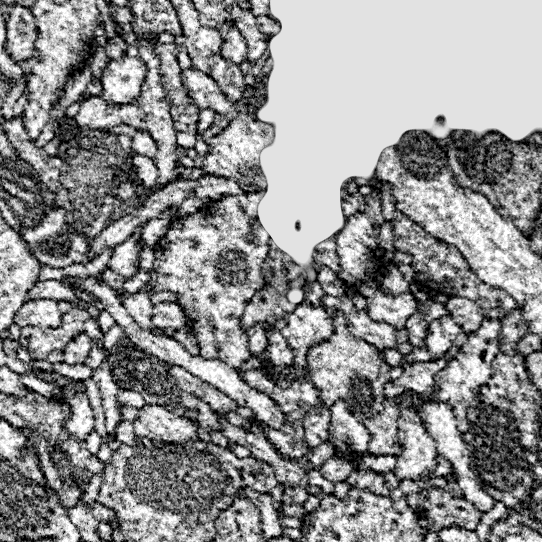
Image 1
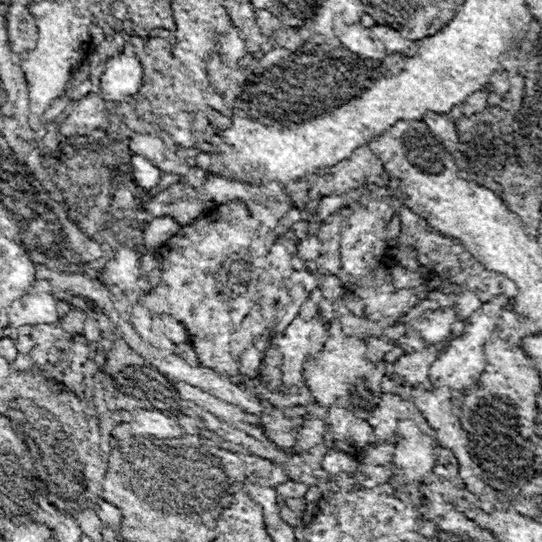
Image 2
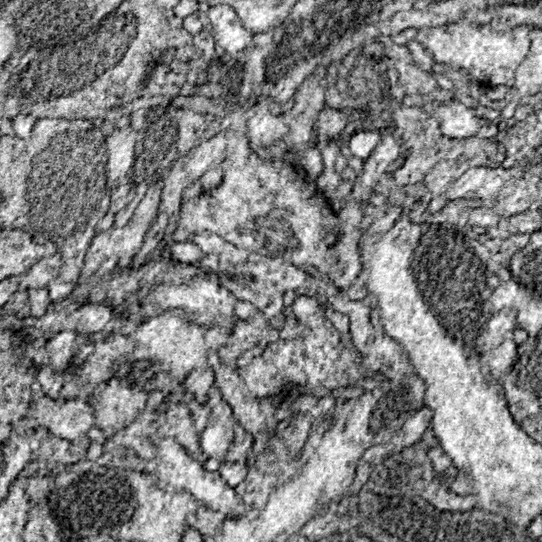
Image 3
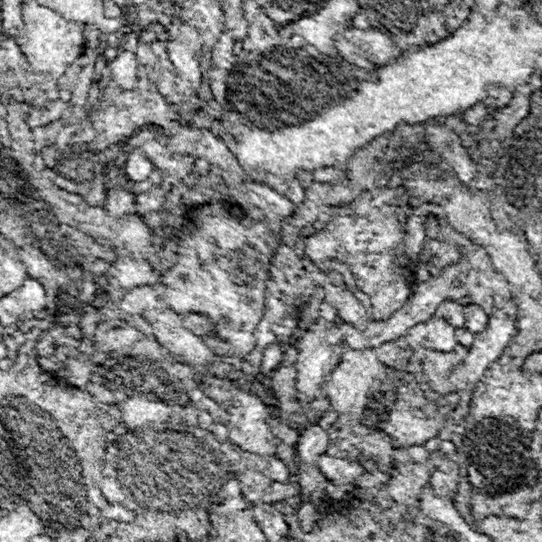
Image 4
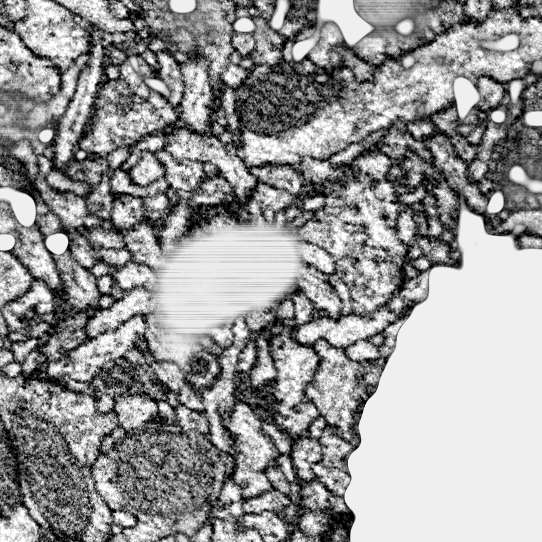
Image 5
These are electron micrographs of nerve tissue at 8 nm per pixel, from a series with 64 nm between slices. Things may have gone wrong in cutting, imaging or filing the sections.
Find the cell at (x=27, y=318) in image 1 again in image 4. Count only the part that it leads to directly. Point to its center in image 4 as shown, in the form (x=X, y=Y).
(x=31, y=299)

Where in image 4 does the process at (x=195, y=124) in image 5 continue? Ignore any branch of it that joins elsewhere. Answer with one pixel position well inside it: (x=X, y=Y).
(x=184, y=53)

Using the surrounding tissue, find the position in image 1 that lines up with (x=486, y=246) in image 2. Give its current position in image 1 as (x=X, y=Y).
(x=482, y=257)

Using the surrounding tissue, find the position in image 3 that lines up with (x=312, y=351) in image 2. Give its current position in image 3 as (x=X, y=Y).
(x=203, y=316)

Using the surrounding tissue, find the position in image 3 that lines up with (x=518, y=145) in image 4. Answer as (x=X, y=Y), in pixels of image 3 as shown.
(x=404, y=503)

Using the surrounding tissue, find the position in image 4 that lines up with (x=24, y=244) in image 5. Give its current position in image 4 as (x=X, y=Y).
(x=15, y=239)

